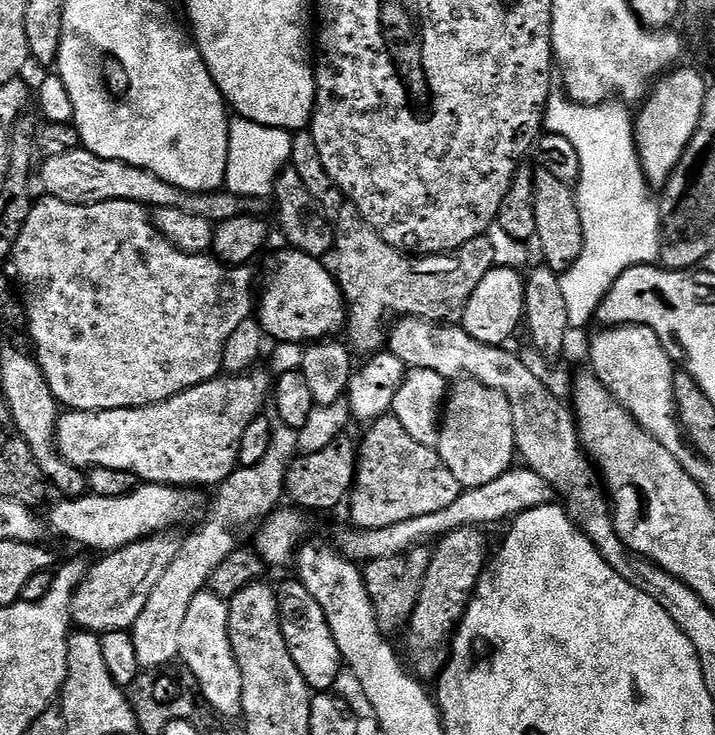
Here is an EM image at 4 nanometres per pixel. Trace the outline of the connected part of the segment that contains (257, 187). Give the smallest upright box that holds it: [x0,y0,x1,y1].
[225,117,293,200]

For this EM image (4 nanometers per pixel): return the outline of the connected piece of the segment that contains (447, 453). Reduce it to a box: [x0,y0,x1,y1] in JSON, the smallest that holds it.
[438,378,518,489]

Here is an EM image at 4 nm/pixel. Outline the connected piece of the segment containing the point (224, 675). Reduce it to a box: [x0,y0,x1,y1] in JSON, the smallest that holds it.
[178,590,244,718]

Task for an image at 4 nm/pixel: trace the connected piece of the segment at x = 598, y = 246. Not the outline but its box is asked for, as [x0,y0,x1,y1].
[544,94,662,330]

